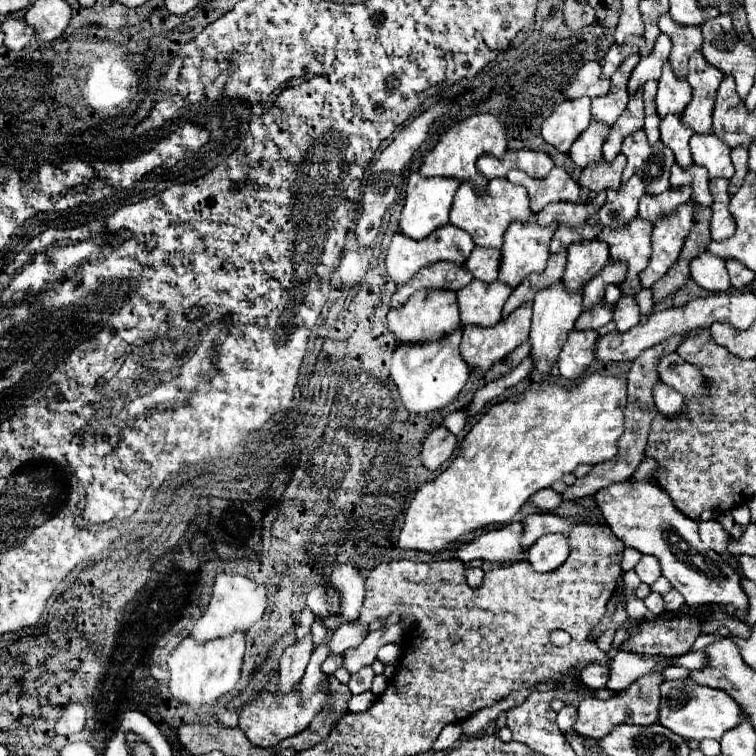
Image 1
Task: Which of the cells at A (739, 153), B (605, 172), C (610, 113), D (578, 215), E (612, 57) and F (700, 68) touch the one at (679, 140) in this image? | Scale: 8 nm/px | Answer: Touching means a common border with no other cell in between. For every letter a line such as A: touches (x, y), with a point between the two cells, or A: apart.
A: apart
B: apart
C: apart
D: apart
E: apart
F: touches (686, 124)

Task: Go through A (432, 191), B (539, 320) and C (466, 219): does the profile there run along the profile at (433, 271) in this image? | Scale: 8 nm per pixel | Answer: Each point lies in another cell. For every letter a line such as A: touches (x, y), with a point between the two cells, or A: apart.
A: apart
B: apart
C: apart

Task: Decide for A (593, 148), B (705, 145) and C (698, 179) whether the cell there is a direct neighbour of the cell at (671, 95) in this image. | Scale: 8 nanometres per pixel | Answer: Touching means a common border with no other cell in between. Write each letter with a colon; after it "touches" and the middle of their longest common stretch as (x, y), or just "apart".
A: apart
B: apart
C: apart

